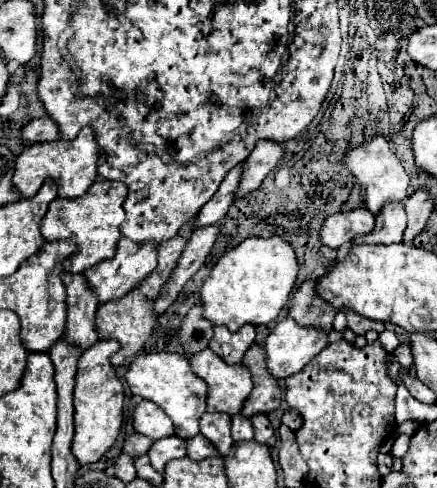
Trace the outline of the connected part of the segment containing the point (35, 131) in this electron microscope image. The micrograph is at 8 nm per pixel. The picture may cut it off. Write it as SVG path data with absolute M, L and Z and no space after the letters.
M40 117L40 119L30 119L22 133L22 143L38 143L38 141L56 141L60 139L58 127L50 117Z

